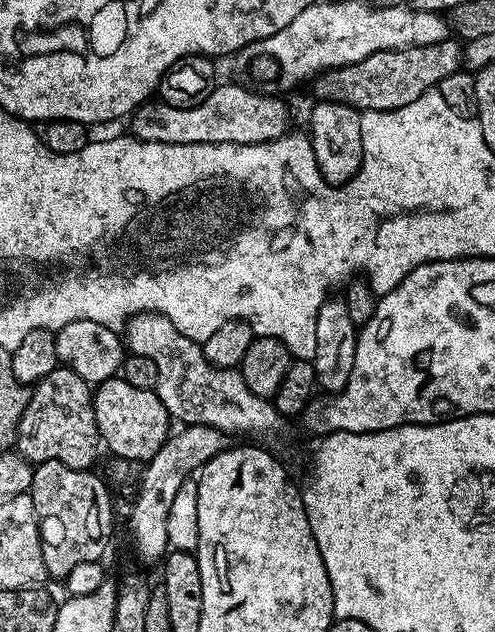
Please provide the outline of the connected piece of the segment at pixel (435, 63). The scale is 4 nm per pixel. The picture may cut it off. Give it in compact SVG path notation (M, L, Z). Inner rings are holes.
M448 38L433 42L433 46L369 54L369 58L361 58L361 62L319 73L313 87L323 102L347 104L368 112L397 110L401 106L409 106L409 102L417 102L417 98L439 85L441 78L449 78L449 74L460 71L464 67L463 49L464 45L458 39Z

